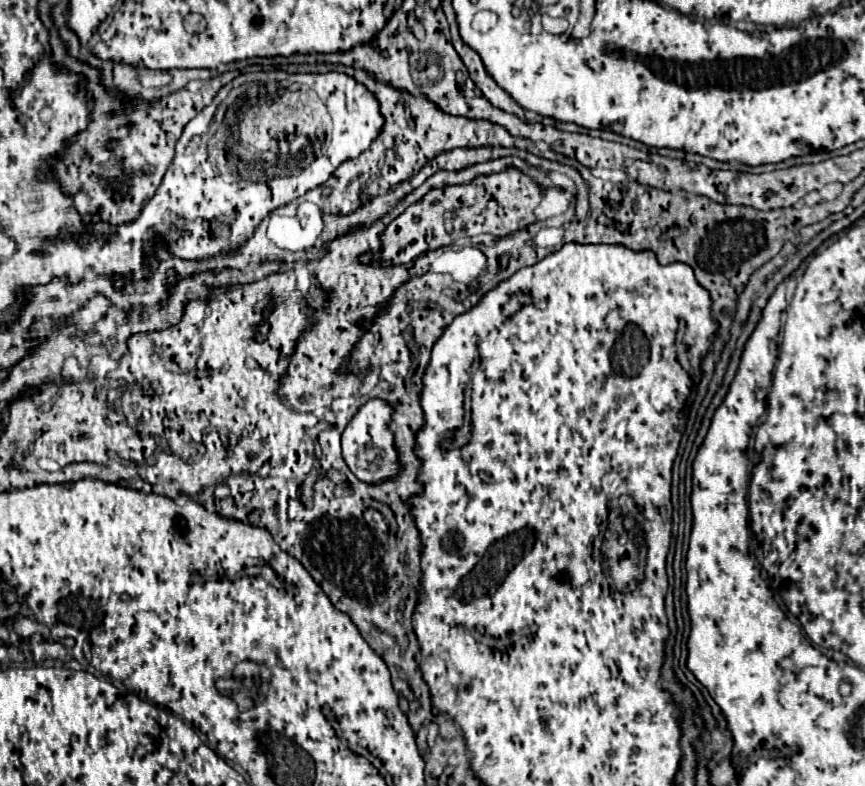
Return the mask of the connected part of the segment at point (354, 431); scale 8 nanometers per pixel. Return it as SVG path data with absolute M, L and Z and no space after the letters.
M372 398L356 412L356 416L350 420L350 424L346 426L346 430L342 434L342 458L344 458L344 462L348 464L350 472L358 480L372 484L372 486L382 484L386 480L394 480L402 472L400 452L394 444L394 432L390 430L392 414L394 414L394 408L390 406L390 402L380 400L380 398Z

